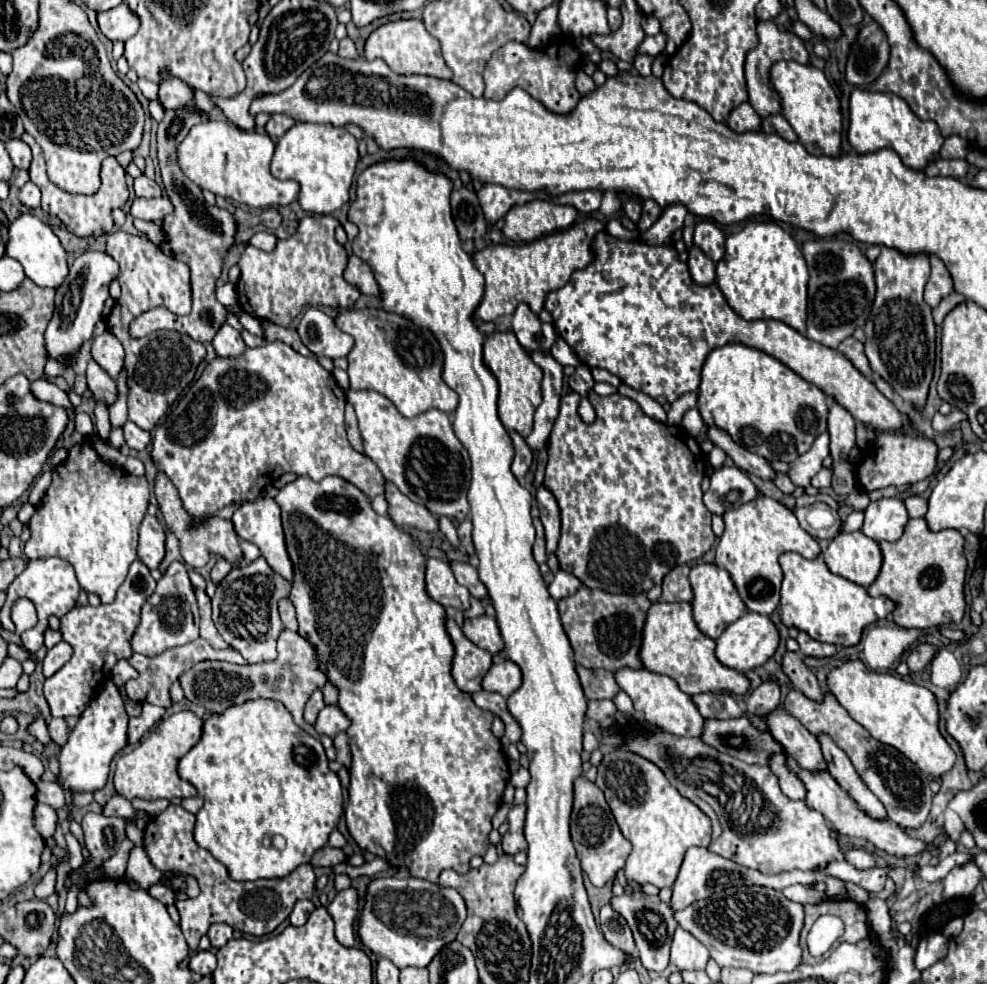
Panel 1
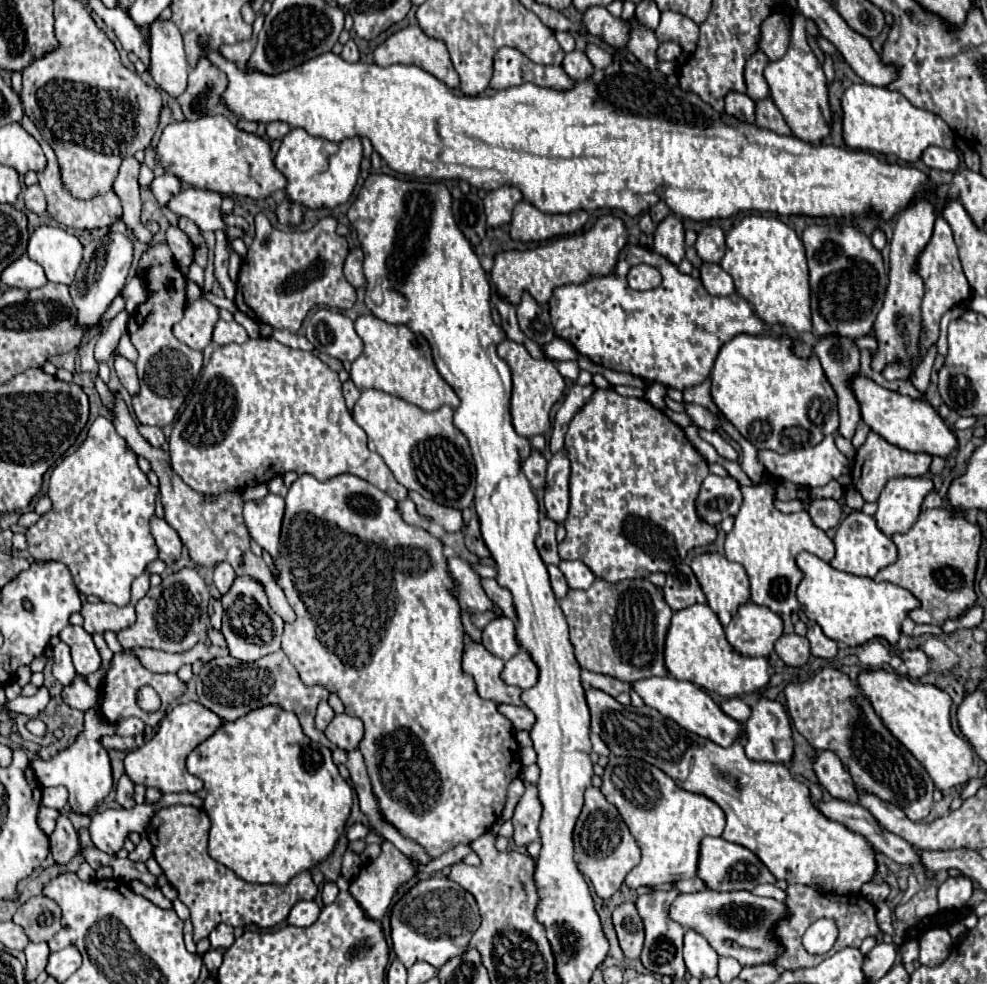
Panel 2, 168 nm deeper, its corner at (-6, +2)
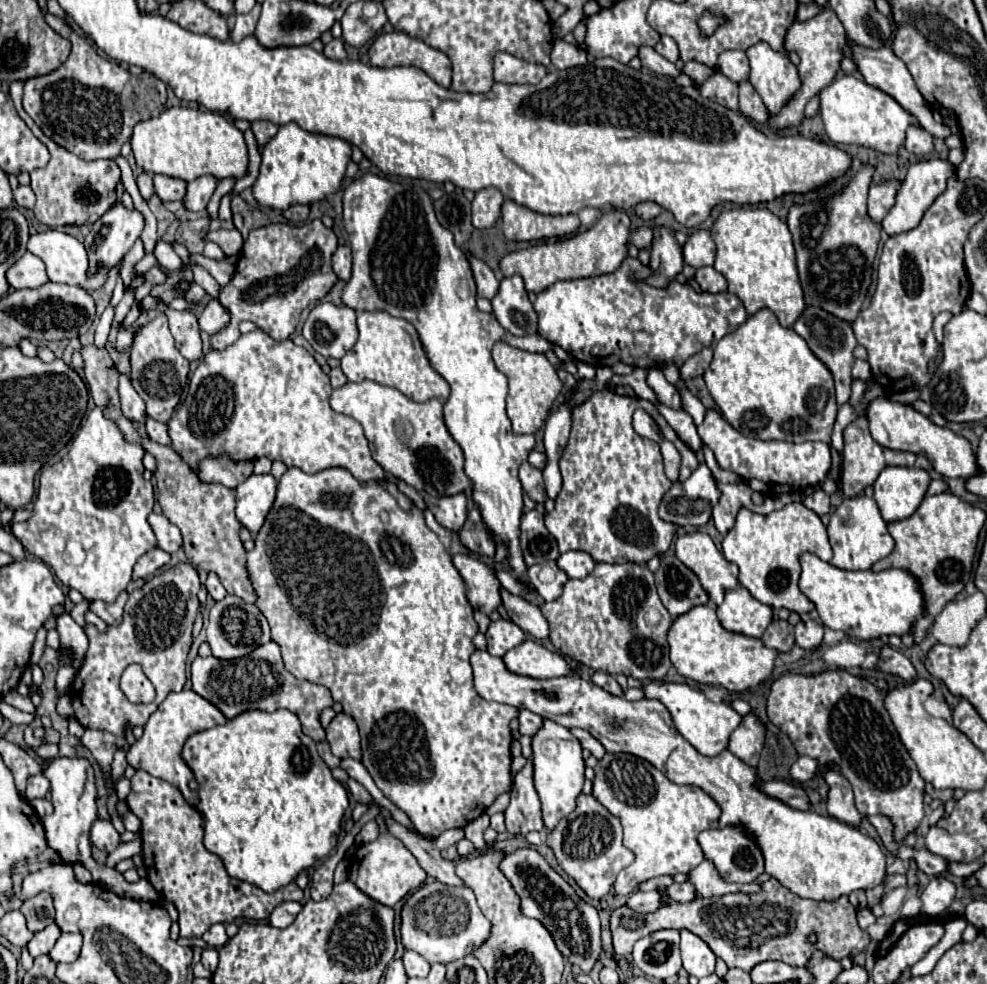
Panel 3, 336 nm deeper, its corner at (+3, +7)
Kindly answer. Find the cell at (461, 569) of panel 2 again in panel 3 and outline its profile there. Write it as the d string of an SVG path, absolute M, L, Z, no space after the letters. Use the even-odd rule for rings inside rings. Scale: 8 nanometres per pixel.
M455 554L453 564L465 580L471 606L483 614L495 612L501 604L501 582L493 574L493 568L467 554Z

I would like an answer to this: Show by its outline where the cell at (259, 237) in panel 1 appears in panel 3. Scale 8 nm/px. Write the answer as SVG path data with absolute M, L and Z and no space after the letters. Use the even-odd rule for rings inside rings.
M201 176L187 186L187 196L185 196L185 206L193 212L201 212L207 208L209 198L213 196L219 180L215 176Z

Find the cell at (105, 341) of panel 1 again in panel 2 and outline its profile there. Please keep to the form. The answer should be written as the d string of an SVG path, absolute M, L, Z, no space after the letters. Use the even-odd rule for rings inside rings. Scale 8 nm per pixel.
M120 353L114 355L114 369L118 373L120 383L128 389L130 395L138 393L138 377L136 377L136 367L134 363L130 363L126 357L122 357Z

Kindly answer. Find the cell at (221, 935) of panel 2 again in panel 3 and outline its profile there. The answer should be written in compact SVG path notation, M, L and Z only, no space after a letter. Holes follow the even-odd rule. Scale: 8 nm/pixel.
M213 924L205 934L203 934L203 940L211 946L211 948L221 948L229 936L225 934L225 926L223 924Z

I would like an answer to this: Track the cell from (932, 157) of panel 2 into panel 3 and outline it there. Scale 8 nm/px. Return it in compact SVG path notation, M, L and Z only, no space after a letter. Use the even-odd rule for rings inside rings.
M911 124L907 128L907 136L905 136L905 144L903 144L911 154L917 154L917 156L927 156L927 154L933 154L933 136L923 130L921 126L917 124Z

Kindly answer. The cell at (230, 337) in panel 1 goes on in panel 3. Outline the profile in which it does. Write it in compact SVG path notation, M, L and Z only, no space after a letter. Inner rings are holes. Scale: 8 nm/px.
M209 300L199 316L199 328L207 334L215 334L229 324L229 314L217 300Z

